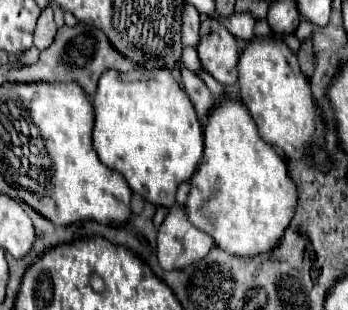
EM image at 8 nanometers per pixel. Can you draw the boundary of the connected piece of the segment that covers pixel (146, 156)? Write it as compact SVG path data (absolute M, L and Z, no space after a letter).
M166 68L118 74L106 70L94 94L94 150L114 172L122 174L132 192L144 200L170 208L176 188L188 182L204 154L202 124L188 94Z

